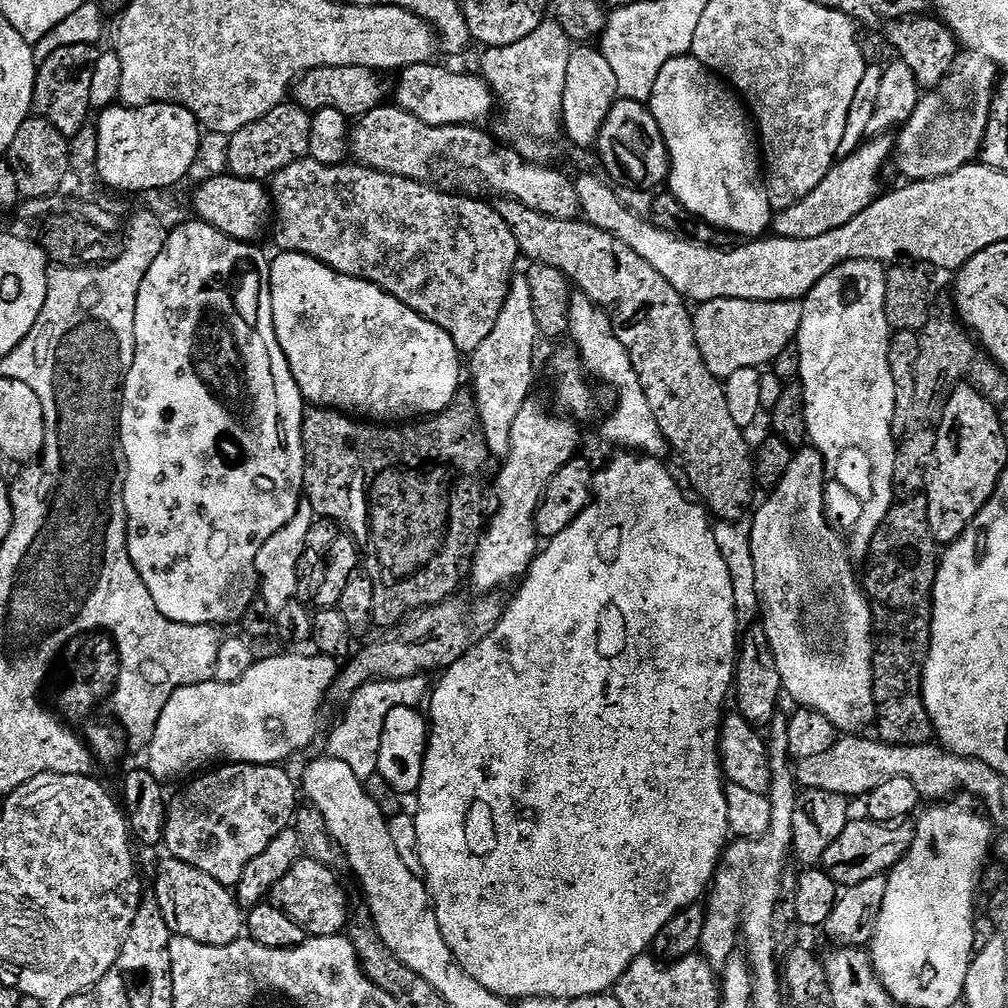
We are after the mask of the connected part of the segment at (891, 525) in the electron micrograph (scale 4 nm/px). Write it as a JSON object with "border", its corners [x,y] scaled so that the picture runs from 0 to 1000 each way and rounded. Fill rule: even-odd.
{"border":[[[909,490],[886,499],[885,504],[870,519],[869,529],[861,538],[861,572],[855,582],[865,597],[867,616],[867,646],[865,649],[865,684],[869,697],[868,729],[873,737],[886,742],[919,738],[926,733],[925,713],[917,699],[917,658],[925,640],[925,586],[929,580],[931,541],[923,530],[921,498]]]}

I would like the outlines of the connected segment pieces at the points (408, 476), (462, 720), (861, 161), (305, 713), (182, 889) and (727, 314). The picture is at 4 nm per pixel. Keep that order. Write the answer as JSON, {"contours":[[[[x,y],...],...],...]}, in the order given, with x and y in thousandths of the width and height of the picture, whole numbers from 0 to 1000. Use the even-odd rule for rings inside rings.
{"contours":[[[[453,399],[438,407],[428,415],[418,416],[416,419],[405,419],[400,423],[385,423],[380,429],[380,424],[369,419],[356,421],[356,416],[332,407],[316,403],[310,403],[303,408],[300,419],[300,435],[302,436],[302,487],[301,491],[310,500],[310,507],[314,513],[322,516],[339,518],[349,527],[351,535],[357,539],[361,547],[359,552],[360,566],[369,575],[371,597],[369,605],[369,618],[374,624],[384,625],[392,623],[398,618],[399,613],[414,605],[430,603],[432,599],[438,599],[441,595],[449,594],[453,589],[452,582],[461,578],[468,562],[468,553],[472,550],[472,541],[482,523],[482,512],[476,509],[476,495],[480,492],[480,463],[486,457],[484,441],[480,439],[480,432],[476,426],[476,418],[472,416],[472,406],[467,400]]],[[[611,450],[611,451],[615,451],[615,452],[611,452],[611,453],[609,453],[609,454],[608,454],[608,456],[607,456],[607,457],[605,457],[605,458],[604,458],[604,460],[603,460],[603,461],[601,461],[601,462],[600,462],[600,464],[599,464],[599,465],[597,465],[597,466],[596,466],[596,468],[595,468],[595,465],[594,465],[594,467],[592,467],[592,468],[591,468],[591,469],[590,469],[590,472],[589,472],[589,475],[588,475],[588,477],[587,477],[587,487],[588,487],[588,489],[589,489],[589,495],[588,495],[588,497],[587,497],[587,499],[586,499],[586,500],[584,500],[584,502],[583,502],[583,504],[582,504],[582,505],[581,505],[581,506],[577,506],[577,510],[573,510],[573,514],[569,514],[569,518],[565,518],[565,522],[562,522],[562,526],[558,526],[558,530],[554,530],[554,531],[553,531],[553,532],[550,532],[550,533],[547,533],[547,535],[545,535],[545,536],[544,536],[544,537],[543,537],[543,539],[541,539],[541,540],[544,540],[544,541],[542,541],[542,542],[541,542],[541,544],[540,544],[540,541],[539,541],[539,544],[538,544],[538,547],[537,547],[537,548],[536,548],[536,549],[535,549],[535,551],[533,551],[533,553],[532,553],[532,555],[531,555],[531,556],[529,556],[529,558],[528,558],[528,560],[527,560],[527,561],[526,561],[526,562],[525,562],[525,563],[524,563],[524,565],[523,565],[523,568],[522,568],[522,570],[521,570],[521,571],[520,571],[520,572],[519,572],[519,575],[518,575],[518,578],[517,578],[517,579],[516,579],[516,580],[515,580],[515,582],[516,582],[516,581],[517,581],[517,583],[516,583],[516,584],[514,584],[514,585],[513,585],[513,587],[512,587],[512,592],[510,592],[510,593],[509,593],[509,595],[508,595],[508,599],[507,599],[507,595],[506,595],[506,598],[505,598],[505,599],[504,599],[504,600],[503,600],[503,602],[501,602],[501,604],[500,604],[500,611],[499,611],[499,612],[498,612],[498,614],[496,614],[496,616],[495,616],[495,617],[494,617],[494,621],[493,621],[493,622],[492,622],[492,624],[490,624],[490,625],[489,625],[489,627],[487,627],[487,629],[485,629],[485,630],[484,630],[484,631],[483,631],[483,632],[482,632],[482,633],[478,633],[478,637],[474,637],[474,638],[473,638],[473,639],[472,639],[472,640],[470,640],[470,642],[468,642],[468,643],[467,643],[467,645],[465,645],[465,646],[464,646],[464,647],[462,647],[462,648],[460,648],[460,651],[459,651],[459,652],[458,652],[458,653],[454,653],[454,657],[450,657],[450,658],[449,658],[449,659],[448,659],[448,660],[447,660],[447,661],[446,661],[446,662],[445,662],[445,663],[443,663],[443,665],[442,665],[442,666],[441,666],[441,667],[440,667],[440,668],[439,668],[439,670],[438,670],[438,671],[437,671],[437,672],[436,672],[436,674],[437,674],[437,673],[438,673],[438,675],[437,675],[437,676],[435,676],[435,677],[434,677],[434,679],[431,679],[431,682],[430,682],[430,683],[429,683],[429,684],[428,684],[428,687],[427,687],[427,698],[428,698],[428,694],[429,694],[429,710],[428,710],[428,706],[427,706],[427,729],[426,729],[426,731],[425,731],[425,743],[424,743],[424,744],[423,744],[423,752],[422,752],[422,753],[421,753],[421,763],[420,763],[420,764],[419,764],[419,776],[418,776],[418,777],[417,777],[417,785],[416,785],[416,787],[415,787],[415,789],[414,789],[414,790],[413,790],[413,791],[412,791],[412,794],[413,794],[413,793],[414,793],[414,794],[413,794],[413,803],[411,803],[411,809],[412,809],[412,812],[413,812],[413,822],[414,822],[414,823],[415,823],[415,843],[416,843],[416,844],[417,844],[417,859],[418,859],[418,862],[419,862],[419,865],[420,865],[420,868],[421,868],[421,869],[422,869],[422,870],[423,870],[423,880],[424,880],[424,882],[425,882],[425,884],[426,884],[426,886],[427,886],[427,888],[428,888],[428,891],[429,891],[429,900],[430,900],[430,902],[431,902],[431,904],[432,904],[432,907],[433,907],[433,914],[434,914],[434,915],[435,915],[435,919],[436,919],[436,920],[437,920],[437,926],[438,926],[438,927],[438,927],[438,931],[439,931],[439,932],[440,932],[440,934],[441,934],[441,935],[442,935],[442,938],[443,938],[443,939],[444,939],[444,940],[445,940],[445,941],[446,941],[446,943],[448,943],[448,951],[449,951],[449,952],[451,952],[451,953],[452,953],[452,957],[453,957],[453,958],[454,958],[454,959],[455,959],[455,960],[456,960],[456,961],[458,961],[458,963],[460,963],[460,965],[461,965],[461,966],[462,966],[462,967],[464,967],[464,968],[465,968],[465,969],[466,969],[466,970],[470,970],[470,974],[474,974],[474,975],[475,975],[475,976],[476,976],[476,977],[477,977],[477,978],[479,978],[479,979],[480,979],[480,980],[481,980],[481,981],[482,981],[482,982],[486,982],[486,983],[487,983],[487,984],[489,984],[489,985],[490,985],[490,987],[491,987],[491,988],[498,988],[498,989],[500,989],[500,991],[501,991],[501,992],[503,992],[503,993],[505,993],[505,994],[511,994],[511,992],[513,992],[513,994],[519,994],[519,993],[522,993],[522,992],[559,992],[559,993],[561,993],[561,994],[566,994],[566,993],[569,993],[569,992],[577,992],[577,991],[579,991],[579,989],[581,989],[581,988],[593,988],[593,987],[596,987],[596,986],[599,986],[599,985],[602,985],[602,984],[603,984],[603,983],[604,983],[604,982],[607,982],[607,981],[608,981],[608,980],[609,980],[609,979],[610,979],[610,977],[611,977],[611,976],[612,976],[612,975],[613,975],[613,974],[614,974],[614,971],[615,971],[615,970],[617,970],[617,968],[618,968],[618,966],[620,966],[620,964],[621,964],[621,962],[622,962],[622,960],[623,960],[623,959],[625,959],[625,957],[626,957],[626,956],[627,956],[627,955],[629,955],[629,954],[630,954],[630,952],[631,952],[631,951],[633,951],[633,950],[634,950],[634,949],[635,949],[635,948],[637,948],[637,947],[640,947],[640,945],[642,945],[642,944],[643,944],[643,943],[644,943],[644,941],[646,941],[646,939],[647,939],[647,936],[648,936],[648,935],[649,935],[649,931],[650,931],[650,930],[651,930],[651,928],[652,928],[652,927],[653,927],[653,923],[657,923],[657,919],[661,919],[661,915],[665,915],[665,911],[669,911],[669,907],[673,907],[673,906],[674,906],[674,905],[676,905],[676,903],[677,903],[677,902],[679,902],[679,901],[684,901],[684,899],[686,899],[686,898],[687,898],[687,897],[689,897],[689,896],[691,896],[691,894],[693,894],[693,893],[694,893],[694,892],[695,892],[695,890],[697,890],[697,889],[698,889],[698,888],[699,888],[699,886],[701,886],[701,885],[702,885],[702,884],[703,884],[703,880],[704,880],[704,878],[705,878],[705,876],[706,876],[706,874],[707,874],[707,869],[708,869],[708,867],[709,867],[709,865],[710,865],[710,861],[711,861],[711,860],[712,860],[712,859],[713,859],[713,855],[714,855],[714,850],[715,850],[715,849],[716,849],[716,848],[717,848],[717,846],[718,846],[718,845],[719,845],[719,840],[720,840],[720,838],[721,838],[721,837],[722,837],[722,836],[723,836],[723,833],[724,833],[724,822],[723,822],[723,819],[722,819],[722,809],[721,809],[721,808],[720,808],[720,788],[719,788],[719,787],[718,787],[718,780],[719,780],[719,777],[720,777],[720,775],[719,775],[719,772],[718,772],[718,763],[717,763],[717,762],[715,762],[715,760],[714,760],[714,719],[715,719],[715,718],[717,718],[717,716],[718,716],[718,711],[719,711],[719,709],[720,709],[720,701],[719,701],[719,702],[718,702],[718,697],[720,697],[720,696],[721,696],[721,694],[722,694],[722,696],[723,696],[723,694],[724,694],[724,688],[725,688],[725,687],[726,687],[726,686],[727,686],[727,683],[728,683],[728,676],[729,676],[729,674],[730,674],[730,653],[731,653],[731,650],[732,650],[732,628],[733,628],[733,627],[734,627],[734,626],[735,626],[735,623],[736,623],[736,620],[735,620],[735,618],[734,618],[734,616],[733,616],[733,615],[731,615],[731,614],[730,614],[730,602],[729,602],[729,601],[728,601],[728,581],[727,581],[727,580],[726,580],[726,578],[725,578],[725,577],[724,577],[724,565],[720,565],[720,558],[716,558],[716,550],[715,550],[715,549],[714,549],[714,547],[713,547],[713,546],[712,546],[712,538],[708,538],[708,530],[707,530],[707,529],[706,529],[706,525],[707,525],[707,521],[706,521],[706,520],[705,520],[705,519],[703,519],[703,520],[702,520],[702,516],[703,516],[703,517],[704,517],[704,512],[703,512],[703,509],[702,509],[702,508],[701,508],[701,507],[699,507],[699,505],[698,505],[698,504],[697,504],[697,503],[695,503],[695,501],[694,501],[694,500],[693,500],[693,499],[691,499],[691,497],[690,497],[690,496],[689,496],[689,495],[687,495],[687,496],[688,496],[688,497],[687,497],[687,496],[682,496],[682,494],[681,494],[681,493],[679,493],[679,488],[678,488],[678,486],[677,486],[677,485],[675,485],[675,484],[674,484],[674,482],[673,482],[673,481],[671,481],[671,476],[670,476],[670,474],[669,474],[669,473],[667,473],[667,472],[666,472],[666,470],[665,470],[665,469],[663,469],[663,468],[662,468],[662,466],[661,466],[661,465],[659,465],[659,464],[658,464],[658,462],[657,462],[657,461],[655,461],[655,459],[656,459],[656,457],[655,457],[655,456],[654,456],[654,455],[652,455],[652,453],[650,453],[650,452],[641,452],[641,451],[638,451],[638,450]]],[[[877,133],[870,134],[854,143],[852,149],[845,152],[844,155],[830,158],[819,173],[819,177],[815,177],[815,181],[812,185],[808,185],[808,188],[804,188],[804,192],[800,192],[800,196],[796,196],[788,204],[773,207],[769,211],[765,229],[776,237],[799,238],[800,236],[812,236],[815,232],[823,232],[823,228],[831,228],[831,224],[839,224],[839,220],[843,220],[843,216],[851,216],[851,212],[855,212],[855,208],[863,205],[869,199],[869,195],[874,193],[873,170],[876,169],[880,159],[882,162],[887,151],[886,140],[884,138],[881,140],[881,137]]],[[[309,650],[266,651],[263,655],[261,652],[255,654],[248,665],[244,665],[244,669],[236,673],[236,677],[218,679],[209,674],[202,679],[181,681],[173,685],[169,696],[165,696],[165,704],[161,704],[161,712],[157,712],[157,720],[150,734],[145,739],[146,765],[150,766],[154,774],[168,776],[167,774],[179,774],[182,770],[189,771],[215,756],[278,760],[286,756],[282,754],[288,753],[293,746],[308,741],[317,722],[317,705],[321,702],[321,693],[326,693],[335,670],[335,659],[330,652]]],[[[170,851],[164,854],[155,869],[153,888],[172,929],[188,931],[204,938],[224,938],[243,928],[243,902],[239,901],[233,888],[223,878],[185,855]]],[[[708,296],[693,303],[687,314],[690,342],[700,359],[700,367],[715,379],[724,371],[741,365],[765,363],[776,347],[787,344],[796,323],[797,301],[794,298],[737,298]]]]}

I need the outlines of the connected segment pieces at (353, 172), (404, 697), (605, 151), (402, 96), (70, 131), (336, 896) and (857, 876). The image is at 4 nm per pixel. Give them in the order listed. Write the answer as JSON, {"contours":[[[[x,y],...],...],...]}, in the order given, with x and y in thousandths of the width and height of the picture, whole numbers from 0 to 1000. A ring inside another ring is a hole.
{"contours":[[[[303,157],[284,165],[268,179],[268,197],[272,203],[272,230],[274,226],[274,242],[278,250],[299,250],[315,260],[319,260],[340,274],[350,274],[356,278],[375,284],[380,290],[385,290],[395,300],[399,300],[407,308],[423,315],[431,323],[435,323],[446,331],[452,346],[458,351],[467,351],[482,339],[486,327],[490,327],[490,319],[494,319],[494,312],[498,312],[498,304],[504,295],[504,284],[513,269],[512,258],[517,257],[516,245],[495,209],[476,198],[467,198],[464,192],[449,192],[444,188],[417,183],[407,177],[399,177],[382,171],[372,171],[369,167],[359,167],[352,161],[340,163],[320,163],[309,157]]],[[[412,671],[410,675],[370,675],[368,679],[359,681],[344,695],[345,707],[341,710],[341,715],[330,724],[325,730],[324,749],[335,756],[343,756],[347,764],[356,774],[364,776],[368,770],[374,769],[375,760],[375,740],[379,740],[379,720],[383,720],[383,708],[395,700],[416,703],[417,697],[422,697],[423,691],[427,687],[427,679],[424,679],[421,671]]],[[[612,98],[611,104],[601,113],[601,121],[593,133],[589,144],[590,150],[595,150],[595,159],[599,162],[599,167],[603,170],[602,178],[612,184],[621,184],[624,188],[651,188],[651,186],[658,184],[663,177],[663,146],[659,140],[657,129],[653,121],[647,116],[646,106],[634,103],[628,99]]],[[[436,63],[416,63],[396,68],[393,79],[392,102],[399,109],[411,113],[419,121],[427,125],[442,125],[443,123],[475,124],[490,107],[490,96],[484,83],[472,73],[463,75],[460,71],[443,71],[436,67]]],[[[89,45],[63,47],[62,50],[55,50],[46,62],[37,66],[32,98],[35,114],[50,121],[50,125],[54,125],[54,129],[58,129],[63,135],[74,137],[82,129],[87,114],[92,110],[89,105],[89,77],[96,55],[96,49]]],[[[300,851],[284,867],[284,871],[280,871],[280,875],[270,881],[269,892],[273,899],[283,905],[297,921],[301,921],[307,930],[336,929],[345,917],[345,889],[329,864],[326,858]]],[[[860,812],[842,813],[839,823],[827,831],[823,843],[819,843],[815,864],[834,882],[846,881],[868,869],[875,869],[903,843],[907,821],[904,816],[894,815],[888,819],[868,817]]]]}

